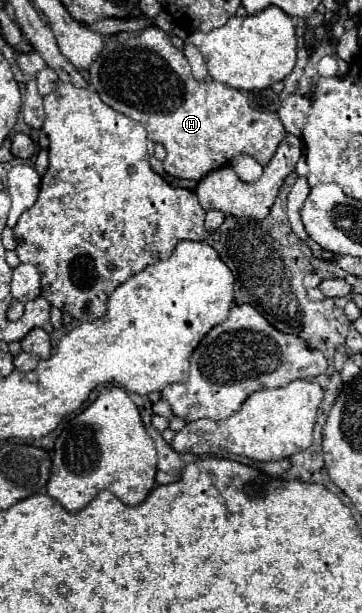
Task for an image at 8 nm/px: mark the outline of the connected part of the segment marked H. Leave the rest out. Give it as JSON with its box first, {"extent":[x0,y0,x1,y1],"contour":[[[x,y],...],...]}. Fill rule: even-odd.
{"extent":[87,24,287,182],"contour":[[[153,24],[135,32],[117,32],[105,36],[105,48],[91,64],[87,74],[91,88],[107,106],[117,110],[119,114],[125,114],[131,120],[141,122],[147,128],[149,140],[165,146],[167,158],[163,160],[163,168],[167,174],[177,178],[191,178],[197,182],[213,170],[231,166],[233,158],[241,154],[247,154],[255,158],[261,166],[265,166],[275,154],[279,142],[287,136],[279,116],[275,112],[261,112],[251,108],[247,96],[241,90],[229,88],[211,78],[195,80],[181,48],[173,44],[169,34]]]}

